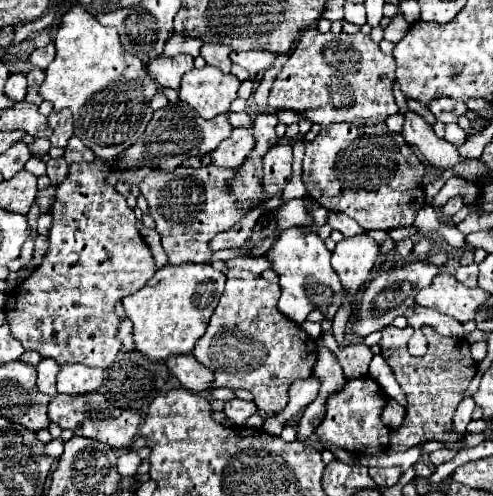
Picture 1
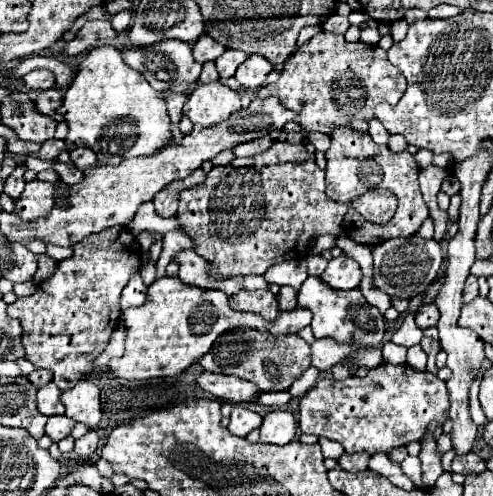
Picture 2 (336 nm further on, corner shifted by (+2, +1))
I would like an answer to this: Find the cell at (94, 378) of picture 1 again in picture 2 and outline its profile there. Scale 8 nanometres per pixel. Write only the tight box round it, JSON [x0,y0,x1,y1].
[62,379,102,429]

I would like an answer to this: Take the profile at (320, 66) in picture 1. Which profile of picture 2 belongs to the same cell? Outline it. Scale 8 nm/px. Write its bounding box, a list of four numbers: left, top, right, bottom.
[260,31,406,133]

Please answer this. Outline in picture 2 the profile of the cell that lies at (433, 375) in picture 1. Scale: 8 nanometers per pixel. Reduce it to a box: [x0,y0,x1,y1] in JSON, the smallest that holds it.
[416,303,440,329]

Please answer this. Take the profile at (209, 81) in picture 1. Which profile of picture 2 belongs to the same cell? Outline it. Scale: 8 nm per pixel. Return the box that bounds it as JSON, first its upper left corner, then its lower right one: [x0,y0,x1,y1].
[184,81,240,127]

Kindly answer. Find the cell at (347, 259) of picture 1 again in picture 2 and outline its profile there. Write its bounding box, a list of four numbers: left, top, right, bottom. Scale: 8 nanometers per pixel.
[320,255,362,289]

